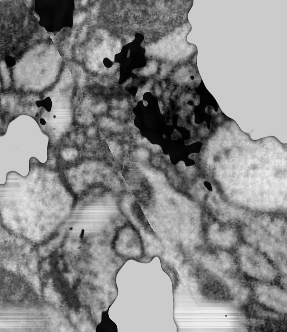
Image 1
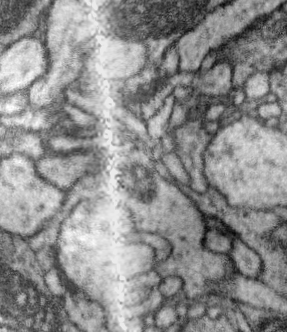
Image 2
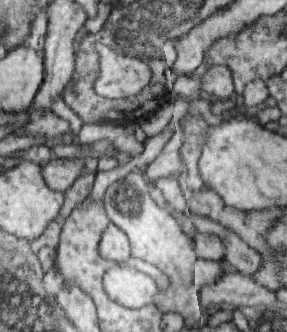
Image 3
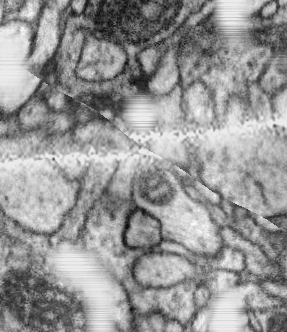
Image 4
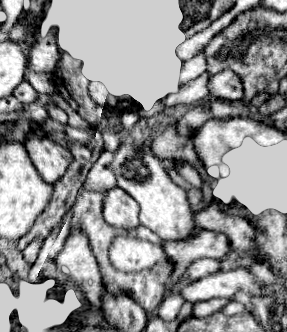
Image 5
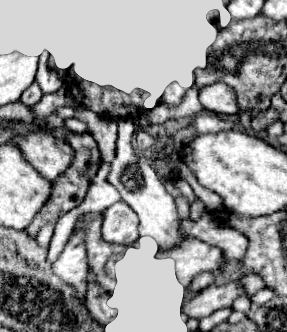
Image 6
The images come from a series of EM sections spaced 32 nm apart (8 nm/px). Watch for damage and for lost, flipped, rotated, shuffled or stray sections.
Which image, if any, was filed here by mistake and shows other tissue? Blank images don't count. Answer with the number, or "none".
none

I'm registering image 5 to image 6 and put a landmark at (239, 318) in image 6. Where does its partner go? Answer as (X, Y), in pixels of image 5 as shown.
(239, 309)

